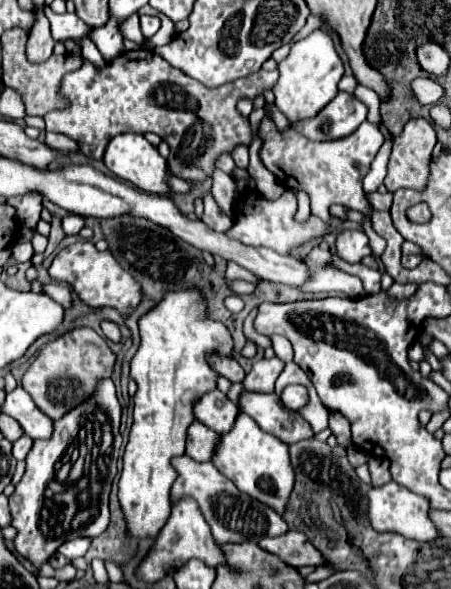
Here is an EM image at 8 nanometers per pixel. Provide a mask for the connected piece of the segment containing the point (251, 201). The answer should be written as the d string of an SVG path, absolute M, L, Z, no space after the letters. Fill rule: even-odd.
M247 190L237 198L237 206L235 206L235 218L233 218L233 226L225 232L229 238L235 238L247 246L263 246L263 248L271 248L277 254L291 254L295 252L301 244L307 242L319 242L323 240L327 234L335 232L337 228L343 226L343 220L337 216L331 216L331 222L323 222L319 216L311 214L305 222L295 220L295 212L297 212L297 200L293 198L291 192L285 192L281 198L277 200L269 200L265 198L261 192L257 190Z

